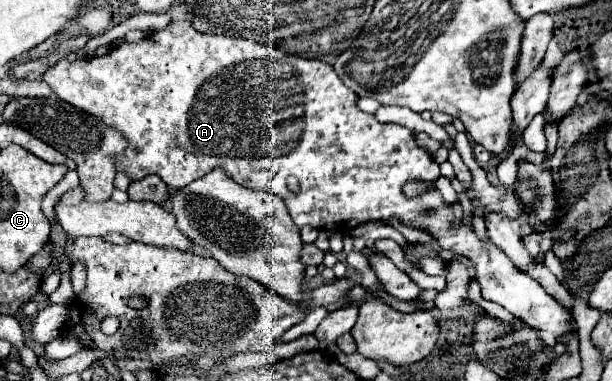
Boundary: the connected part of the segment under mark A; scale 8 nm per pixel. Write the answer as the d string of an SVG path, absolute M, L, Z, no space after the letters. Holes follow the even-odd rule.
M173 20L165 30L147 34L137 44L123 42L105 56L79 58L73 62L61 58L55 66L45 70L43 80L61 100L101 118L107 126L117 128L127 138L129 146L123 156L115 160L115 166L117 170L127 170L131 180L157 174L167 186L183 188L213 168L221 168L231 180L245 188L265 190L283 198L297 228L313 226L317 230L349 232L363 222L387 222L395 216L413 228L433 234L441 248L453 250L459 256L469 256L477 268L477 282L481 284L483 298L501 304L527 326L547 330L557 338L575 326L573 312L563 308L533 278L519 272L493 242L483 244L473 228L465 228L463 224L455 228L455 214L439 192L429 192L417 200L407 200L403 196L401 186L405 182L429 180L433 184L439 178L439 164L429 152L417 148L411 130L399 124L381 124L375 114L361 112L357 106L359 96L343 84L327 62L297 60L297 56L279 58L279 62L291 66L291 70L275 74L273 46L243 38L201 34L191 28L189 20ZM297 100L301 100L303 106L301 114L297 114ZM289 176L299 178L297 194L287 188ZM431 208L437 210L435 216L425 214L425 210Z

